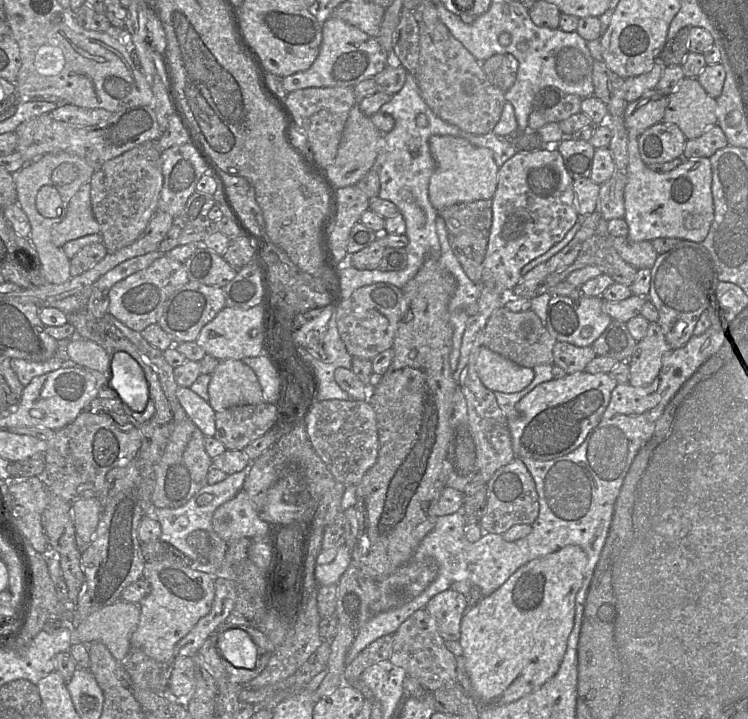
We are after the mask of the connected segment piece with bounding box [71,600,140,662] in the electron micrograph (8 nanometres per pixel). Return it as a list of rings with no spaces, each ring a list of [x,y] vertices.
[[[119,600],[91,613],[72,628],[71,643],[103,643],[113,657],[123,662],[132,648],[131,638],[140,620],[138,604]]]

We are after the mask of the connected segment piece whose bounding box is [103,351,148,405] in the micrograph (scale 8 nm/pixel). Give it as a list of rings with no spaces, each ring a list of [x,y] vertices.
[[[116,352],[111,356],[107,373],[110,386],[118,392],[120,397],[130,404],[130,395],[136,392],[142,394],[142,405],[148,400],[148,388],[143,371],[139,364],[125,352]]]

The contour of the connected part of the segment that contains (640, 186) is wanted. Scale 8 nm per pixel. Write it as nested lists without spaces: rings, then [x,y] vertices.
[[[628,133],[627,183],[624,190],[627,238],[633,242],[676,238],[701,243],[714,219],[712,168],[709,158],[688,159],[669,172],[656,173],[641,159],[637,138],[636,134]]]

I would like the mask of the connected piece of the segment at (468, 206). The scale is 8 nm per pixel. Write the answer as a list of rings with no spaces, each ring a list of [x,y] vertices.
[[[492,200],[454,204],[438,211],[438,216],[445,221],[451,249],[464,272],[473,283],[480,285],[492,225]]]

